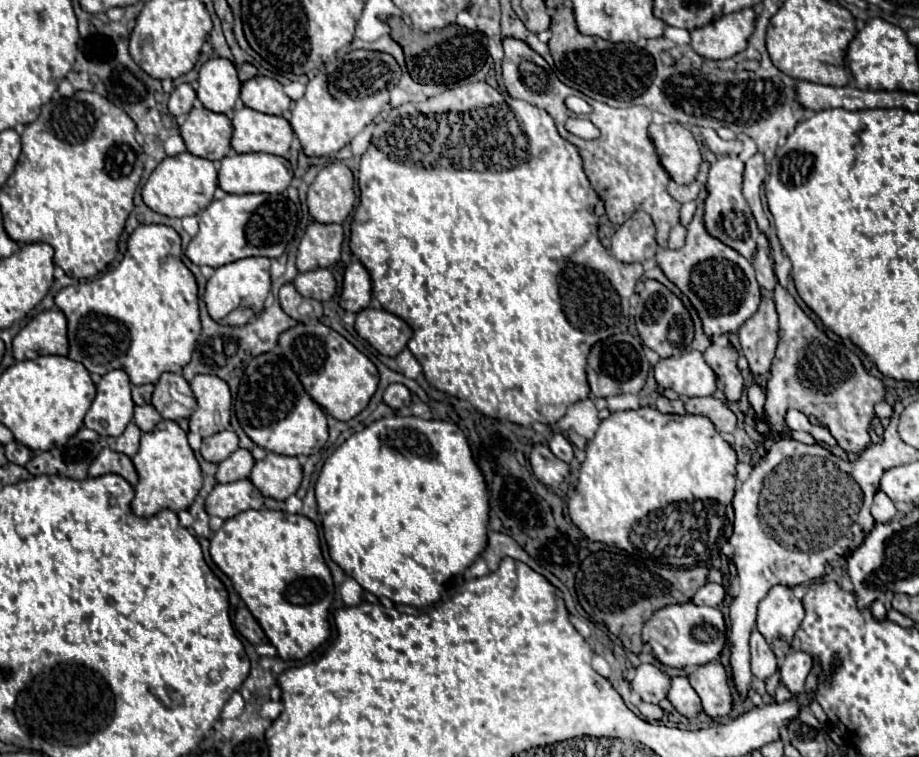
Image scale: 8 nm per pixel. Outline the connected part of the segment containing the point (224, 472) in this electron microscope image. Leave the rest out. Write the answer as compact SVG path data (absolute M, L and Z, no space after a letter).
M237 449L235 453L231 453L225 461L219 463L219 471L217 471L217 481L219 483L231 483L231 481L239 481L239 479L247 479L251 469L255 465L255 459L251 455L251 451L247 449Z

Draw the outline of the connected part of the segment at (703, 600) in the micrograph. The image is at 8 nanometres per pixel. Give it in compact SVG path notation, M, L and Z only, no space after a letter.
M705 583L693 597L695 605L711 605L717 607L725 599L725 589L721 583Z

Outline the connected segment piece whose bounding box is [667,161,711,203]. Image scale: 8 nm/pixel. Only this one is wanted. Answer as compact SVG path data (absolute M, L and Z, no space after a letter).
M705 161L705 163L701 165L701 171L699 171L699 177L697 177L697 181L695 181L695 183L691 183L691 185L679 185L679 183L671 181L671 183L667 185L667 191L669 191L669 195L671 195L673 199L677 199L679 203L687 203L687 201L693 201L693 199L697 199L697 195L699 195L699 189L701 189L703 181L707 179L709 167L711 167L711 165Z

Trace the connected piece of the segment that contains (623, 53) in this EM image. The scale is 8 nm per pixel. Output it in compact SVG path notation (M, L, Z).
M561 7L551 17L553 37L549 39L549 49L555 59L557 77L569 87L585 93L587 97L613 97L617 101L633 101L643 95L655 77L653 59L645 49L633 43L611 43L599 37L587 37L579 33L573 17L573 9Z

